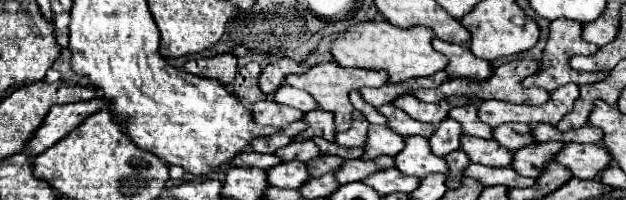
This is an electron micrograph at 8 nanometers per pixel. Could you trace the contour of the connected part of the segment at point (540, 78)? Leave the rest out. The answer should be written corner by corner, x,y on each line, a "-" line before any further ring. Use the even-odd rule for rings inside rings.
555,19
551,21
551,35
549,35
549,41
547,41
547,47
543,51
543,61
541,61
541,69
527,77
523,81
523,87
543,87
547,91
555,91
567,83
577,83
577,85
585,85
585,83
597,83
597,81
603,81
607,77
607,73
579,73
579,71
573,71
571,65
569,65
569,59
573,55
593,55
595,53
595,45
587,43
583,37
581,37
581,31
583,31
583,23
577,23
573,19

